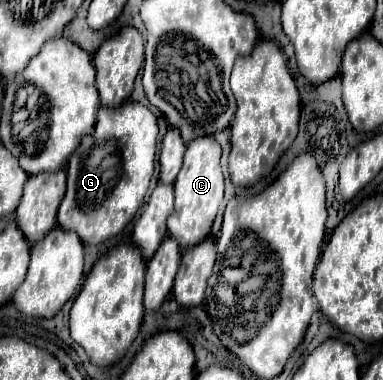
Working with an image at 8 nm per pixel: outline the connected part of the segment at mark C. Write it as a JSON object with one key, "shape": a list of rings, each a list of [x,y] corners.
{"shape":[[[196,137],[186,145],[184,165],[176,177],[174,189],[174,211],[168,217],[168,235],[178,241],[182,249],[196,245],[202,237],[210,235],[212,221],[218,213],[222,195],[224,195],[224,177],[220,171],[222,147],[214,137]]]}

